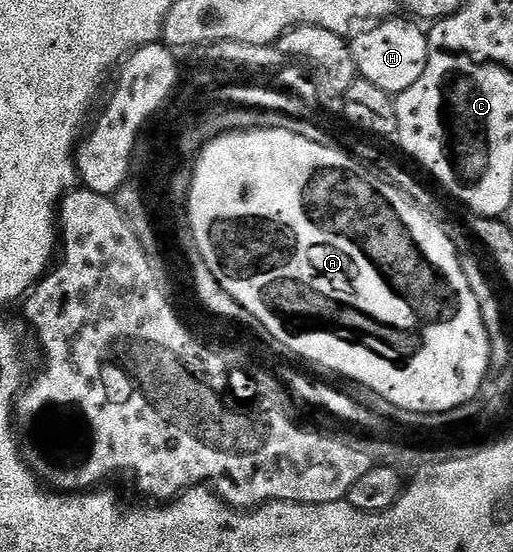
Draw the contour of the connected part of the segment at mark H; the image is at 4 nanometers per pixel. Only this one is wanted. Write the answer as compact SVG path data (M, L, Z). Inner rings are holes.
M392 18L376 23L368 32L360 34L356 40L350 41L353 62L355 63L356 73L363 76L375 88L380 88L383 92L398 94L409 90L427 65L427 32L419 29L418 23L410 19L399 20Z

